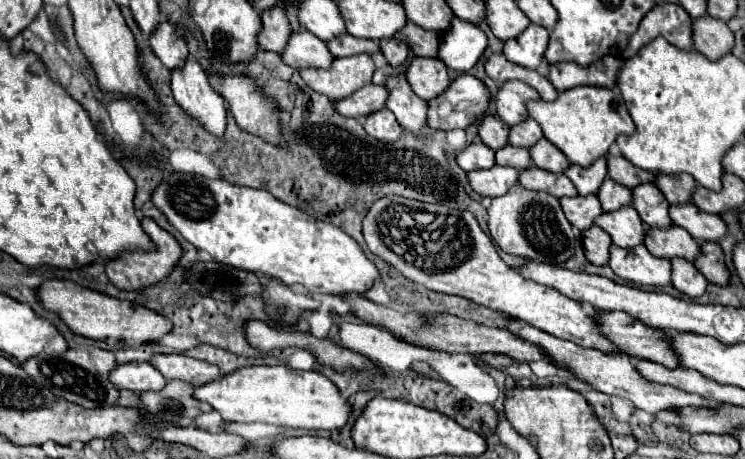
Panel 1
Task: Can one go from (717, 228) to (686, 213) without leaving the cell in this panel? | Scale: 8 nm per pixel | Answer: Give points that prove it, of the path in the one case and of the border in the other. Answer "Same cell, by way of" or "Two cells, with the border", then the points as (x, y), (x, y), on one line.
Same cell, by way of (711, 234)

